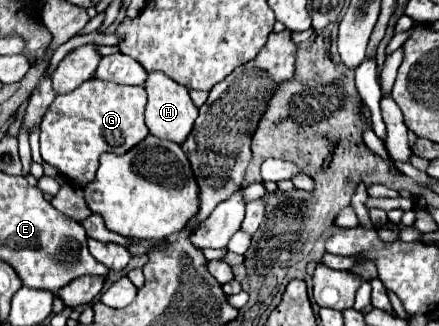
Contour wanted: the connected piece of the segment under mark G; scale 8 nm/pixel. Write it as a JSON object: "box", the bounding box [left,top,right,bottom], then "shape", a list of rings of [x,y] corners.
{"box":[41,78,147,186],"shape":[[[97,78],[87,80],[77,90],[69,94],[59,94],[53,104],[47,108],[43,120],[41,120],[41,156],[51,166],[57,166],[59,172],[73,184],[83,186],[89,180],[95,178],[99,156],[103,152],[115,152],[123,154],[135,144],[139,144],[147,134],[147,126],[143,122],[143,110],[147,104],[147,94],[143,86],[121,86],[113,82],[103,82]]]}

